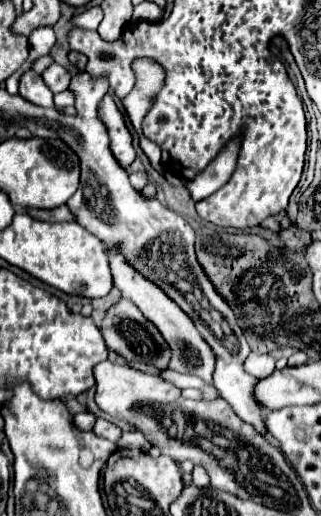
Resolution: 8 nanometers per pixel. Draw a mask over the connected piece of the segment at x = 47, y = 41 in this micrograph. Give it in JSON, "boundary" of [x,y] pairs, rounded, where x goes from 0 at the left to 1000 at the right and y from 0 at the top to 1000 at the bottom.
{"boundary":[[[134,48],[134,52],[115,52],[97,60],[90,68],[90,118],[84,126],[65,130],[65,138],[90,138],[97,134],[97,122],[134,107],[146,107],[159,99],[159,91],[171,87],[171,64],[165,64],[165,52],[153,48]]]}

